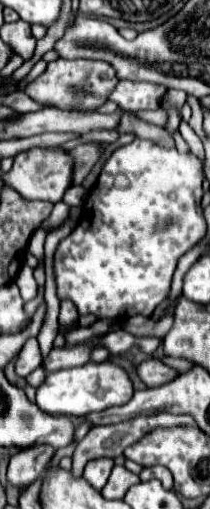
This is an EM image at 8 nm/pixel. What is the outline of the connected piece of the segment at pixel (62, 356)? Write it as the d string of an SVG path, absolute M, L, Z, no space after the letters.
M90 339L90 341L86 341L84 345L78 345L78 347L72 347L72 349L52 349L52 351L48 353L48 357L42 361L44 371L50 373L50 371L68 369L68 367L78 367L78 365L88 363L88 361L90 361L90 351L92 351L92 341L96 341L96 339Z

